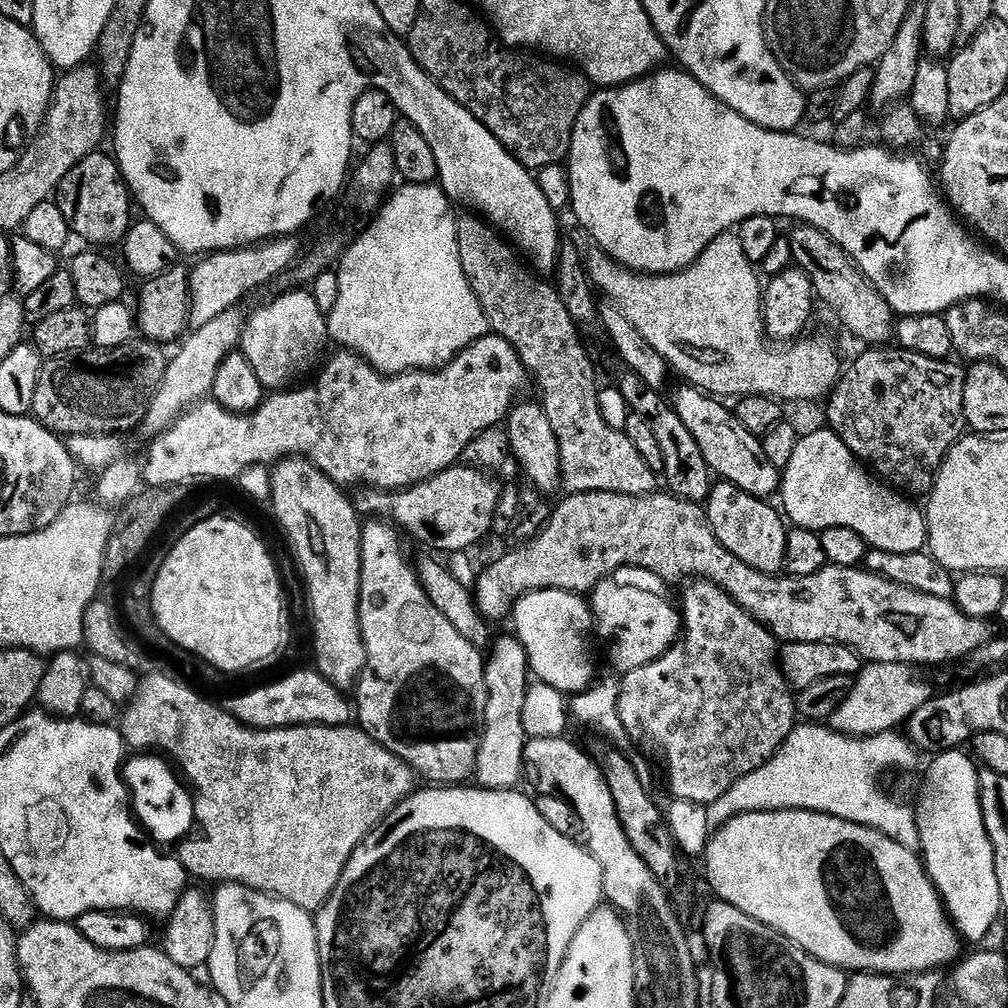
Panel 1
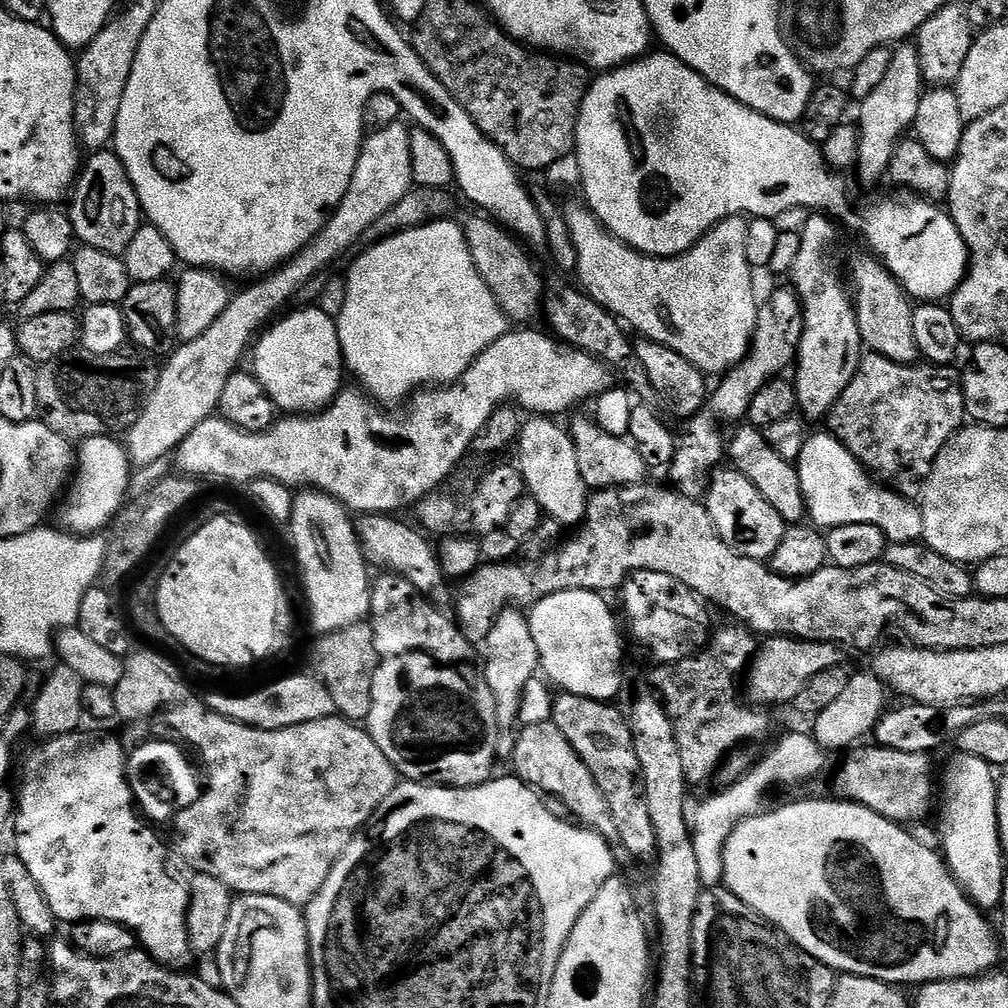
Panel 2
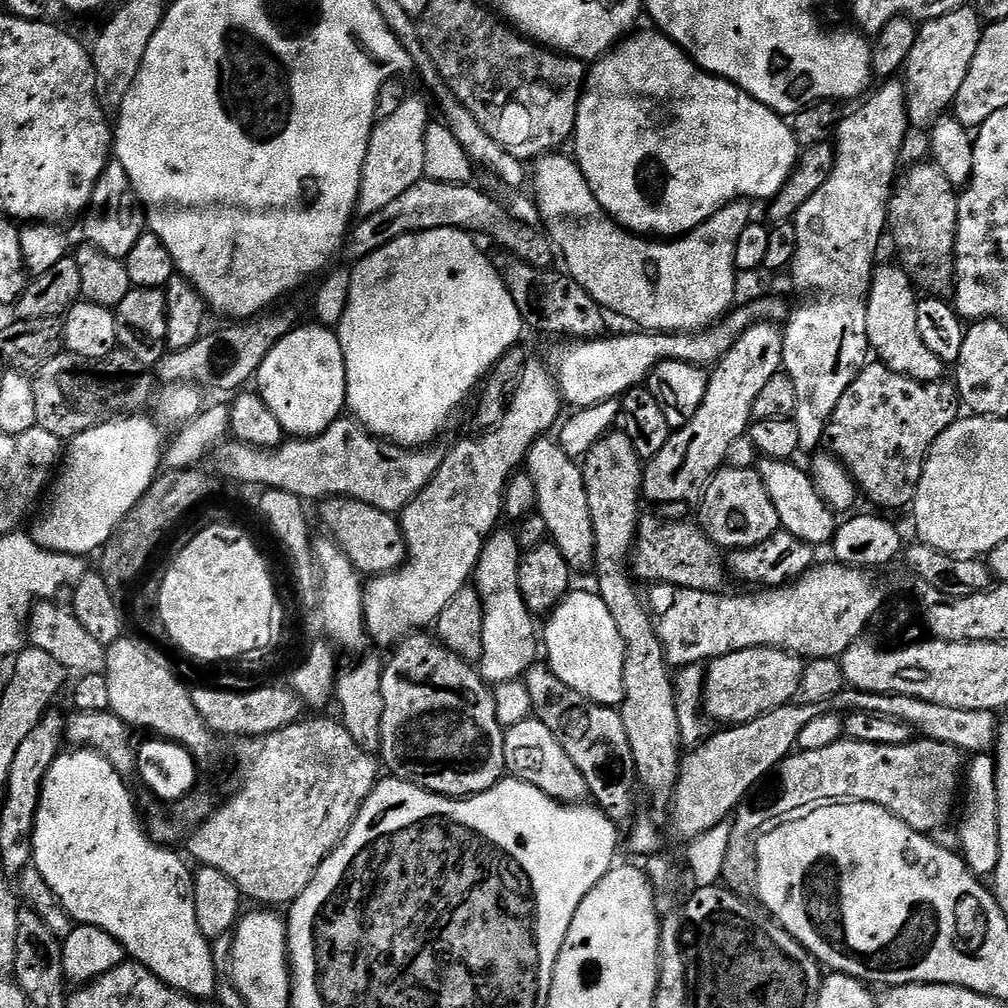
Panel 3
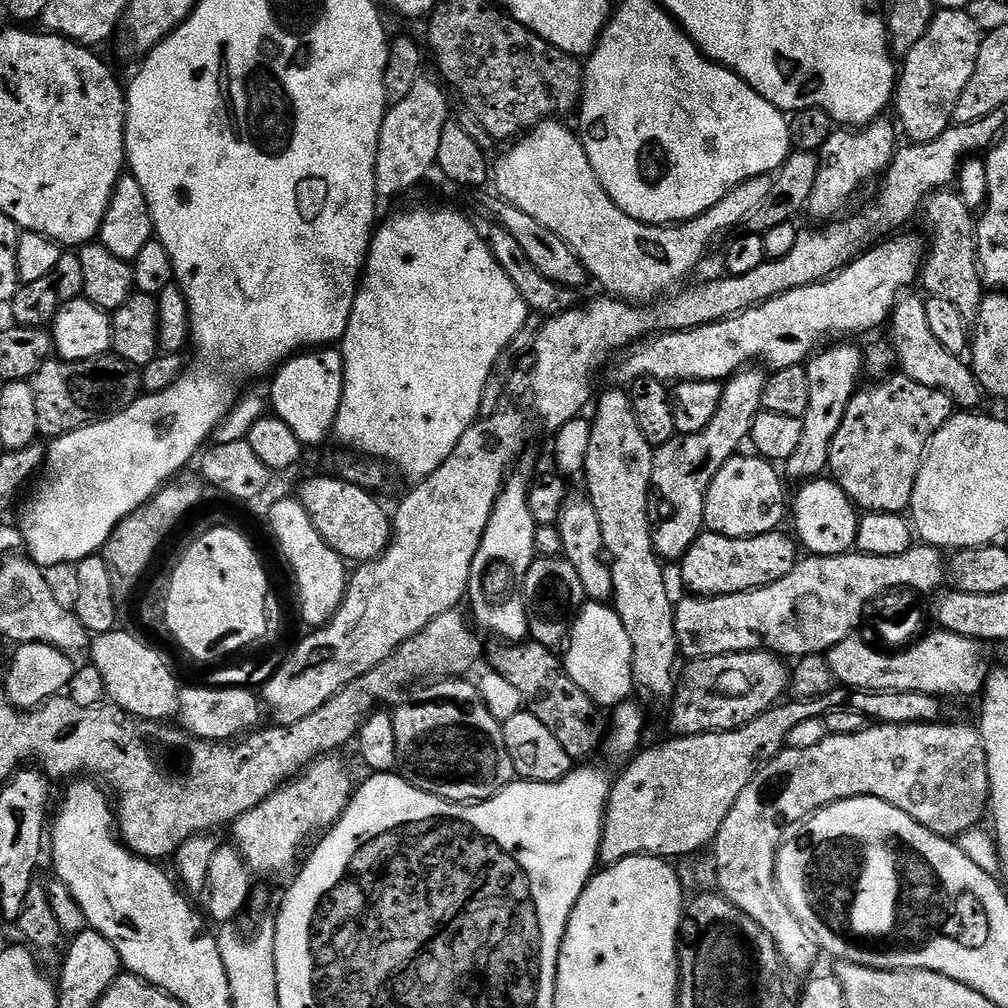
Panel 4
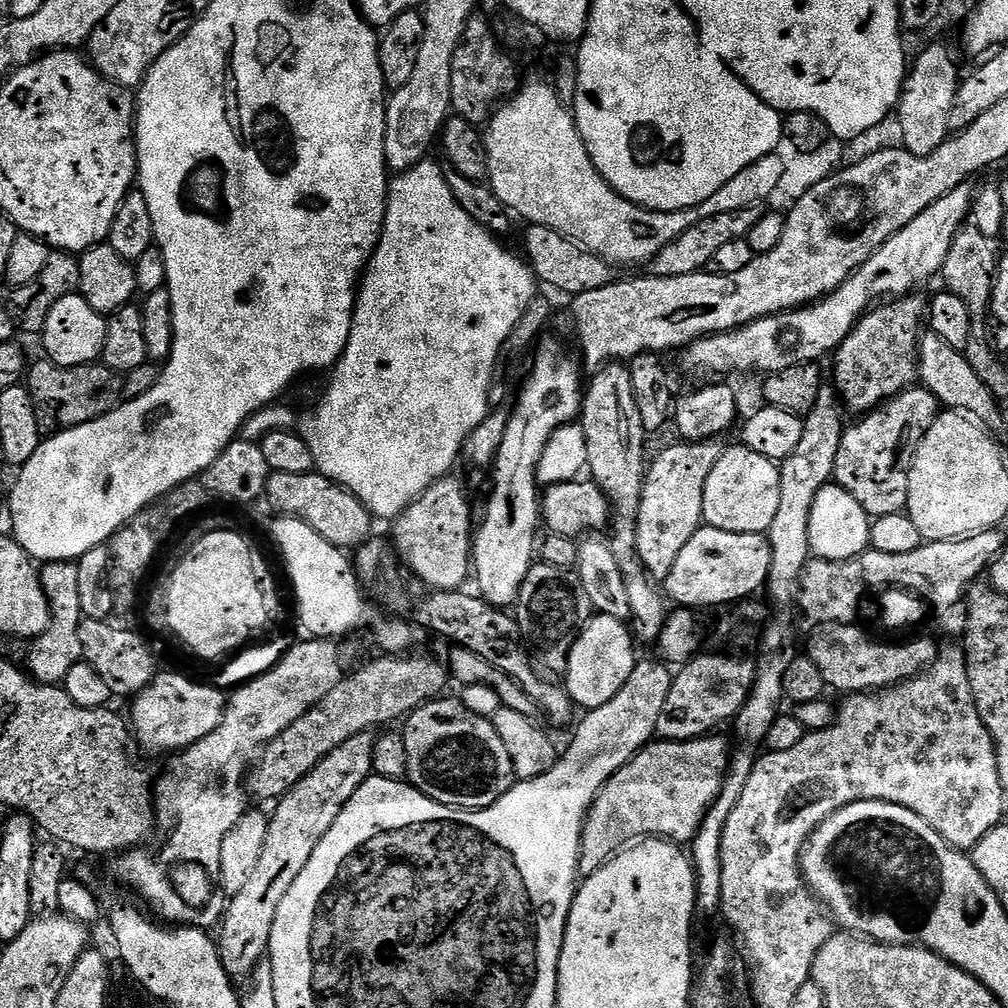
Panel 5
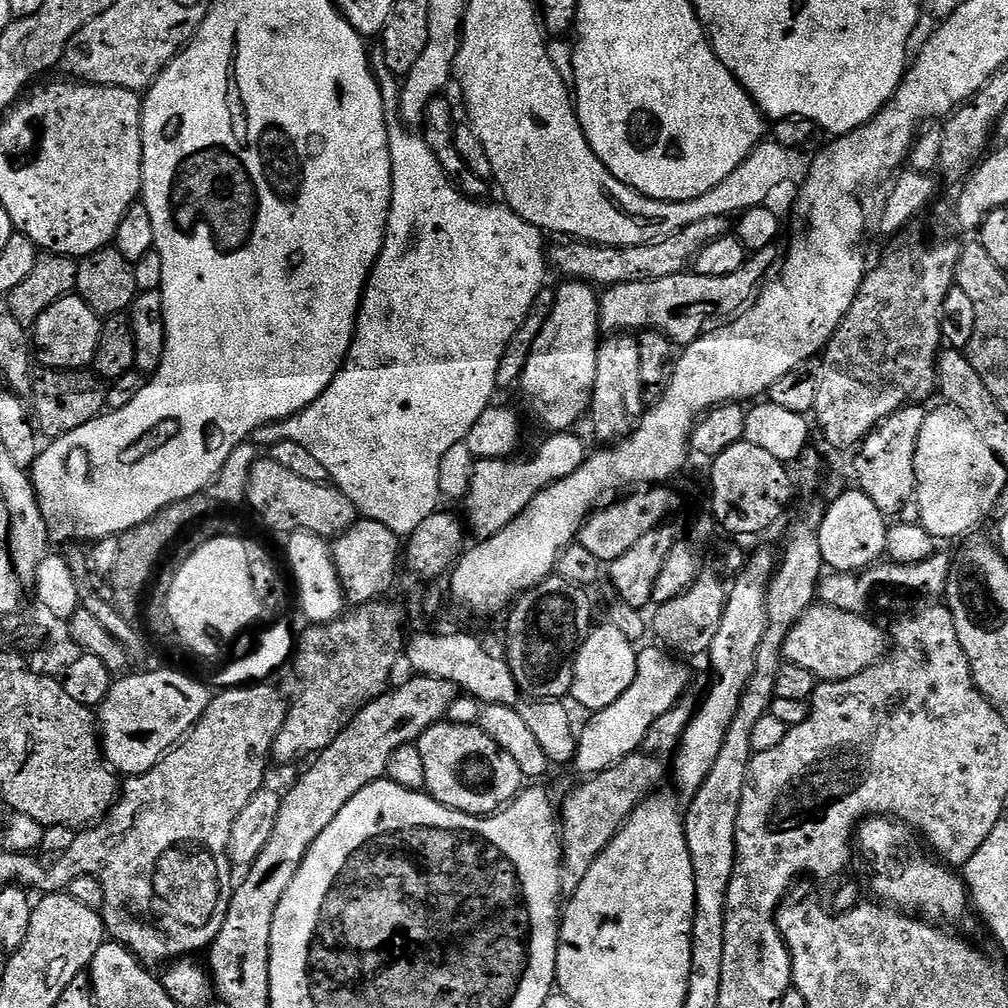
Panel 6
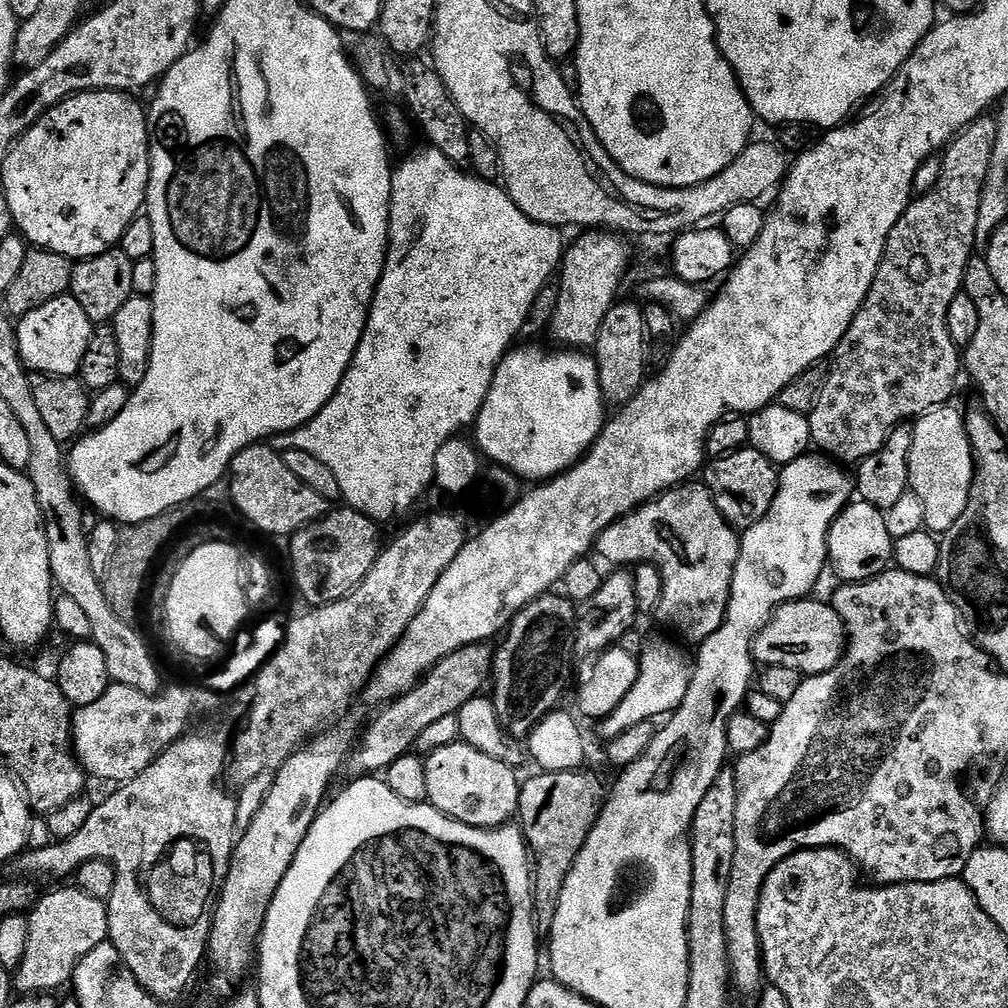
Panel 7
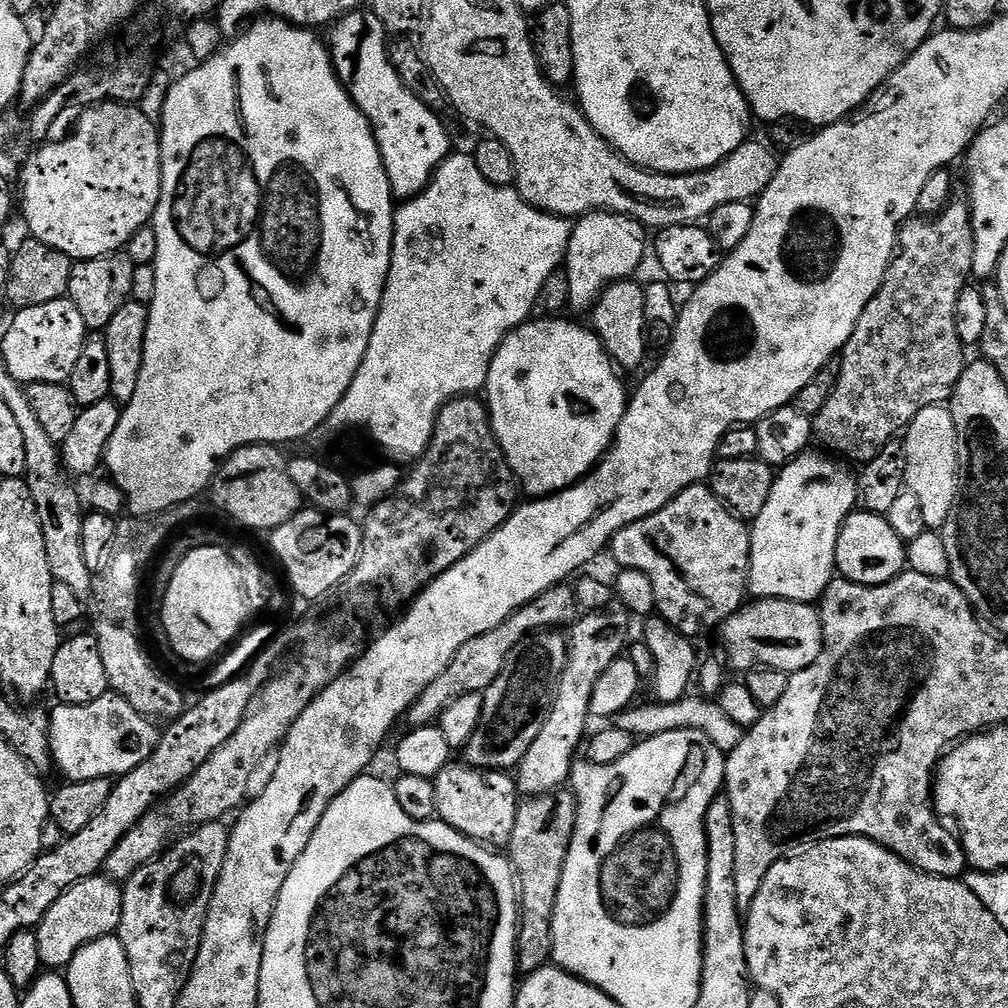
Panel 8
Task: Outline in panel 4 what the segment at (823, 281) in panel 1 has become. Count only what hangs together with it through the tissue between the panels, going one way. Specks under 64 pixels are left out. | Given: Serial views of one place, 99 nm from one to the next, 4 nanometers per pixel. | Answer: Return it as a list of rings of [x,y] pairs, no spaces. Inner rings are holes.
[[[912,294],[901,295],[895,308],[890,313],[890,325],[892,324],[891,347],[894,349],[895,359],[898,361],[899,371],[910,377],[914,382],[922,382],[922,386],[930,386],[939,392],[945,392],[951,396],[961,409],[972,410],[976,403],[982,399],[976,375],[967,363],[960,361],[961,357],[954,352],[948,352],[934,333],[930,330],[930,322],[926,322],[926,303]]]

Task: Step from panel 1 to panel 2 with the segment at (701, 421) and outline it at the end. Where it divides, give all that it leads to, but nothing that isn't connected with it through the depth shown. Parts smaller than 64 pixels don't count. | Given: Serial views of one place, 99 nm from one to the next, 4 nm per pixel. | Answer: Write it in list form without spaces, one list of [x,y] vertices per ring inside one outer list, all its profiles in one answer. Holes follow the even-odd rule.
[[[740,426],[726,444],[726,456],[730,461],[731,467],[737,472],[746,474],[746,478],[750,478],[750,482],[754,482],[754,486],[758,486],[762,498],[766,498],[766,502],[770,502],[770,506],[774,506],[774,510],[778,510],[778,514],[789,525],[799,525],[805,519],[806,509],[804,506],[804,495],[800,489],[800,479],[796,473],[796,465],[791,460],[782,458],[782,454],[774,454],[774,450],[770,450],[770,442],[766,442],[763,431],[751,426]]]

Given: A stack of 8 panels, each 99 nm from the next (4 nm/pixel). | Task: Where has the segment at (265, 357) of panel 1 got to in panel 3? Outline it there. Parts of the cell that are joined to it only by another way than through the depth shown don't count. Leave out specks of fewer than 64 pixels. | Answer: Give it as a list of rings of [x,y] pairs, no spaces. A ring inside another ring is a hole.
[[[319,322],[301,323],[286,338],[279,340],[266,354],[262,366],[258,366],[254,377],[255,391],[260,393],[262,402],[270,406],[271,412],[282,422],[282,430],[289,437],[309,440],[312,436],[322,434],[333,421],[343,417],[346,412],[346,358],[342,354],[342,342],[331,327]]]

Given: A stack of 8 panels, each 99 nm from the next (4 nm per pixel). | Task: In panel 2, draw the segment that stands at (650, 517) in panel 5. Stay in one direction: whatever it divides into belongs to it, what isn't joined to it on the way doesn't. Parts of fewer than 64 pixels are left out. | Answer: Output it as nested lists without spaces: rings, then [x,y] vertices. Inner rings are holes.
[[[791,287],[780,288],[777,292],[770,293],[765,300],[763,297],[756,310],[756,329],[752,342],[748,345],[748,353],[735,368],[723,373],[719,381],[721,384],[711,389],[706,407],[687,421],[688,429],[684,436],[682,432],[679,437],[674,458],[666,469],[666,475],[672,479],[669,480],[671,487],[677,492],[693,498],[705,495],[710,483],[710,473],[717,467],[715,464],[720,459],[723,461],[726,456],[726,436],[720,433],[720,420],[743,421],[748,415],[754,394],[758,394],[758,390],[762,390],[762,386],[766,386],[769,380],[779,377],[783,368],[793,367],[803,329],[804,307]]]

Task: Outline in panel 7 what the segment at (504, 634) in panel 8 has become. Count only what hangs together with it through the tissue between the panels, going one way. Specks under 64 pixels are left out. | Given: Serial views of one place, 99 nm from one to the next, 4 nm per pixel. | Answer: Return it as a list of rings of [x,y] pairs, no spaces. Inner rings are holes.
[[[491,643],[471,644],[465,648],[460,648],[454,654],[450,654],[444,660],[437,662],[418,683],[405,694],[391,701],[387,706],[381,707],[380,712],[372,720],[372,725],[368,729],[363,729],[358,743],[350,757],[350,768],[352,764],[352,776],[364,778],[369,774],[380,774],[394,763],[398,758],[409,755],[415,749],[416,740],[424,730],[429,729],[434,722],[439,722],[441,718],[456,716],[475,696],[481,695],[485,691],[484,683],[489,683],[494,672],[494,648]]]

